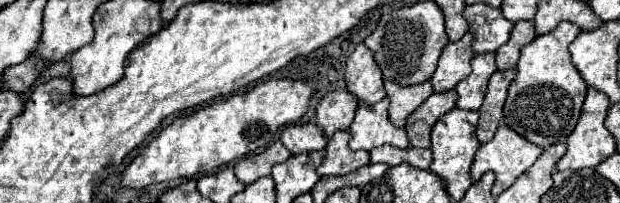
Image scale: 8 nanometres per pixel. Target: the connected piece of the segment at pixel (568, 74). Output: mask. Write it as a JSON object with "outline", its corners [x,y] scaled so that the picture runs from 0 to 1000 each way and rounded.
{"outline":[[[903,108],[887,167],[865,177],[839,266],[835,365],[823,414],[813,522],[813,611],[871,729],[884,729],[894,700],[913,690],[935,581],[948,433],[932,335],[923,315],[916,256],[916,217],[935,158],[939,148],[929,118]]]}

